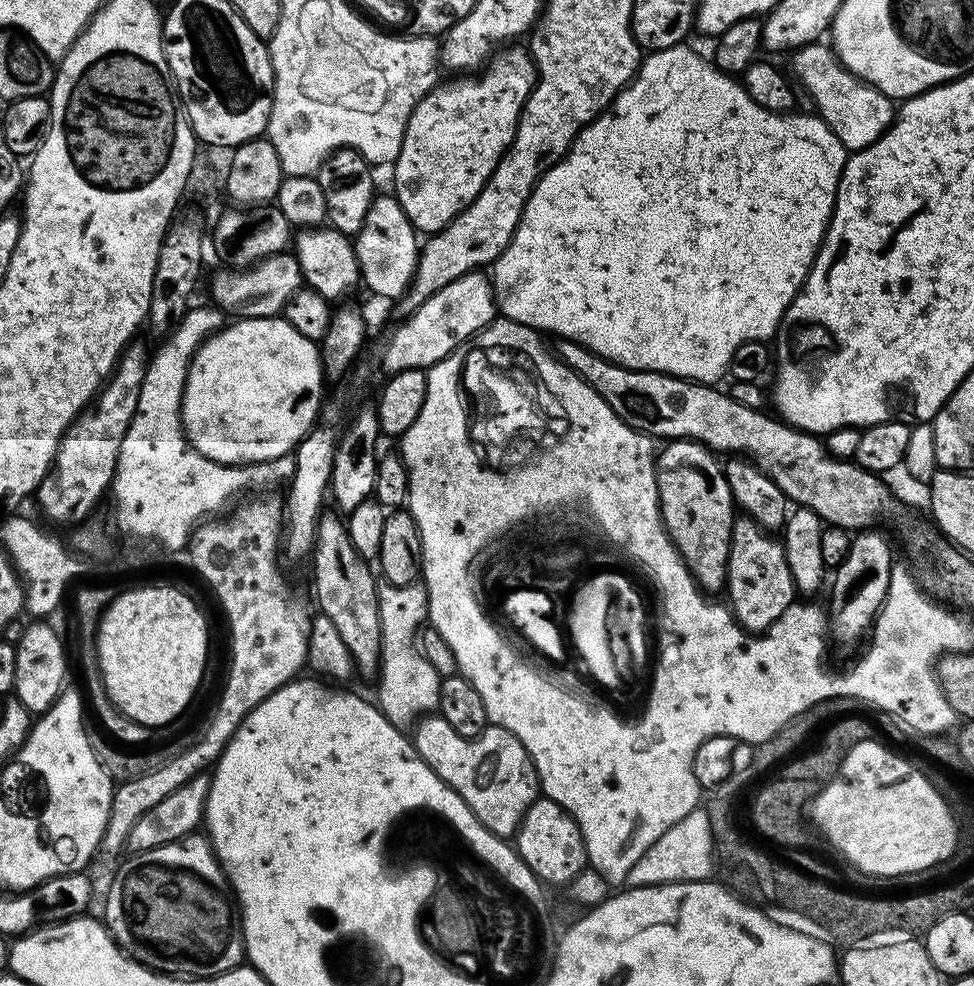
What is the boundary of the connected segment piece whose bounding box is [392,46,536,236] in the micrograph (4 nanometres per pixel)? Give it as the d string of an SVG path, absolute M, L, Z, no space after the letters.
M516 46L501 47L499 51L489 59L488 63L484 65L479 74L464 74L459 78L452 78L456 80L450 81L449 84L444 84L444 82L437 83L432 91L426 93L422 99L420 99L418 106L414 106L414 110L410 114L408 125L404 131L399 156L392 164L392 170L394 170L394 189L392 190L394 197L399 202L399 205L417 233L426 236L435 235L448 225L449 222L481 192L482 186L485 185L486 181L489 180L490 174L497 168L497 164L504 156L505 151L512 145L512 139L516 137L516 127L520 121L520 112L524 109L524 103L528 100L528 95L532 93L533 86L536 85L536 62L532 58L531 51L529 51L527 47L512 47Z

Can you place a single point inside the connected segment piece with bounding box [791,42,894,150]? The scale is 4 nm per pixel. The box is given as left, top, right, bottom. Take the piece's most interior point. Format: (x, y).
(858, 113)

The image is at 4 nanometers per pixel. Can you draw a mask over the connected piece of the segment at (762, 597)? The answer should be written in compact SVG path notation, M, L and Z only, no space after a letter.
M740 518L733 523L728 555L727 603L732 615L749 634L768 629L797 599L796 583L792 581L790 566L786 562L784 545L775 535L769 534L753 520Z

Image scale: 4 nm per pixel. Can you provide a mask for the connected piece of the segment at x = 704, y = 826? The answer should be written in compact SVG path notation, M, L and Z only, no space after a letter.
M697 810L686 814L682 822L674 822L634 866L630 866L628 888L649 888L655 884L666 884L669 882L691 882L694 880L707 881L708 876L714 869L714 849L712 847L712 831L708 821L708 813L704 810Z

